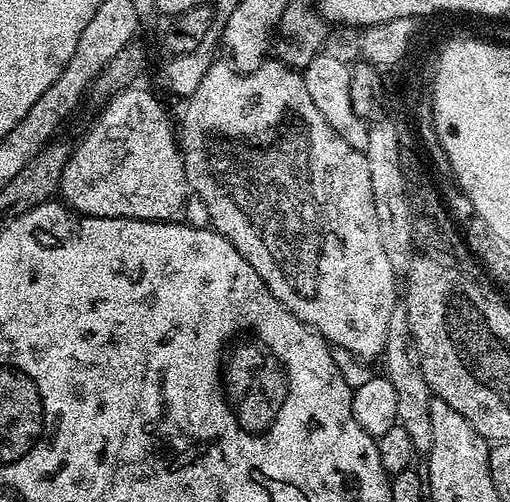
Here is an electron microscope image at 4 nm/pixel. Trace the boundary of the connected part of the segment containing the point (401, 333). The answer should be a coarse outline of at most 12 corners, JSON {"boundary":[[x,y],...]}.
{"boundary":[[408,310],[390,313],[383,374],[396,422],[417,453],[434,441],[433,393],[412,345]]}

